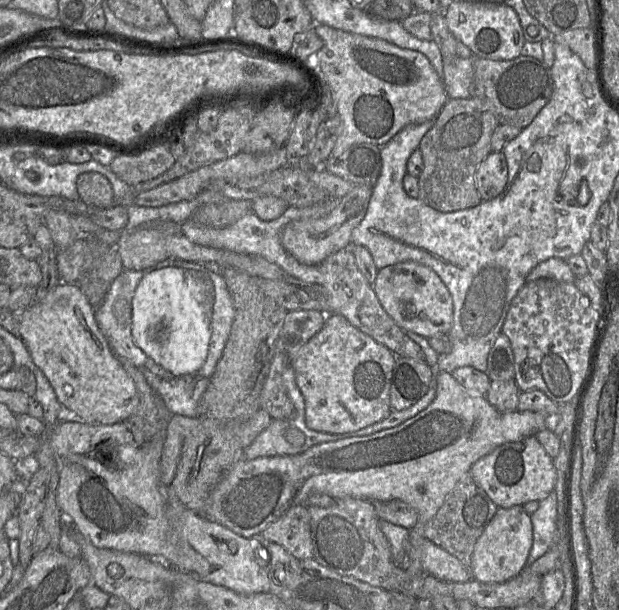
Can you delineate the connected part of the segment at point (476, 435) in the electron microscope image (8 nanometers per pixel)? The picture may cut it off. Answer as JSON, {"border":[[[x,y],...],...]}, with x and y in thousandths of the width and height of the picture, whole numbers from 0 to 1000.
{"border":[[[704,608],[701,625],[704,628],[704,648],[695,664],[643,698],[627,702],[593,715],[559,718],[541,725],[507,730],[506,733],[481,746],[418,749],[407,754],[399,754],[396,751],[388,752],[362,777],[362,780],[346,798],[325,843],[333,851],[352,857],[391,880],[405,882],[417,875],[425,879],[425,870],[438,857],[456,848],[467,833],[478,828],[493,828],[496,818],[509,810],[525,810],[538,818],[557,815],[590,818],[606,825],[622,825],[633,820],[645,820],[659,826],[675,841],[674,862],[670,862],[666,869],[682,869],[683,880],[683,862],[687,862],[690,856],[693,856],[703,846],[706,838],[719,823],[725,808],[733,802],[742,787],[759,772],[766,759],[814,726],[845,721],[856,715],[866,715],[866,711],[874,705],[890,700],[892,690],[897,685],[884,684],[872,675],[863,674],[834,672],[827,675],[808,675],[788,659],[784,648],[775,646],[774,643],[758,641],[743,631],[729,615],[729,611],[724,610]]]}

